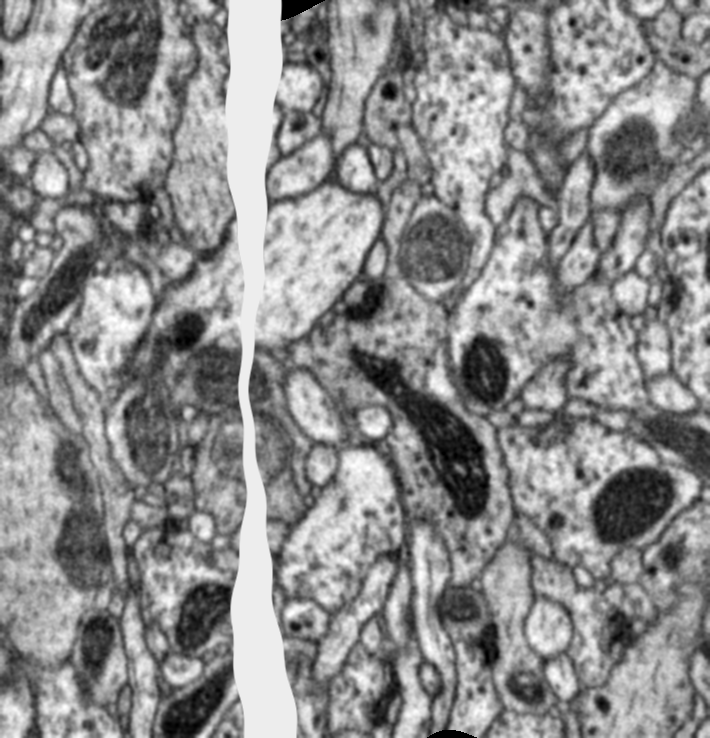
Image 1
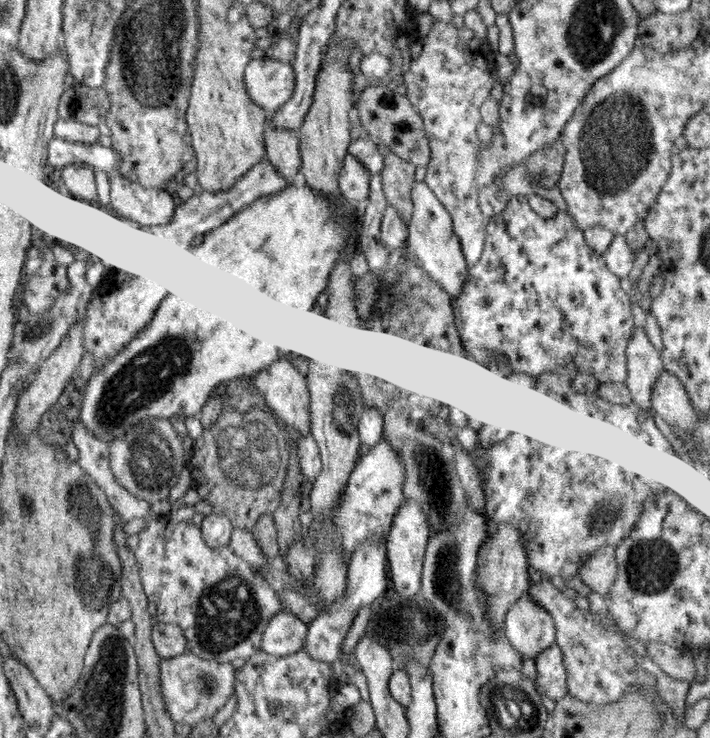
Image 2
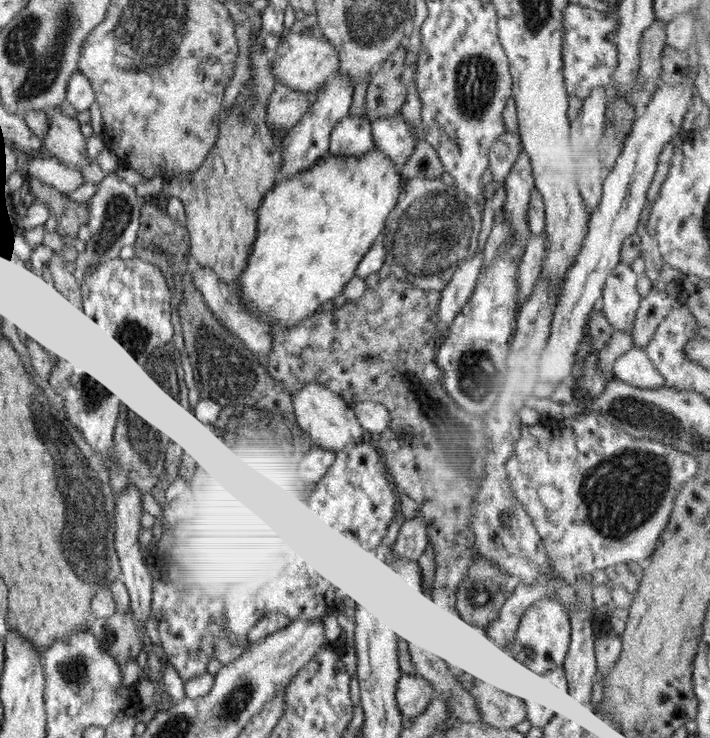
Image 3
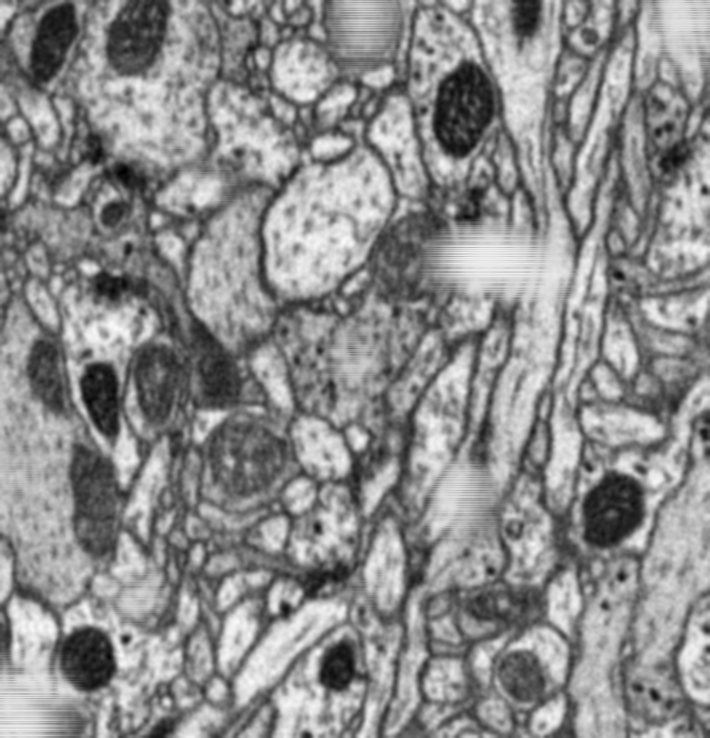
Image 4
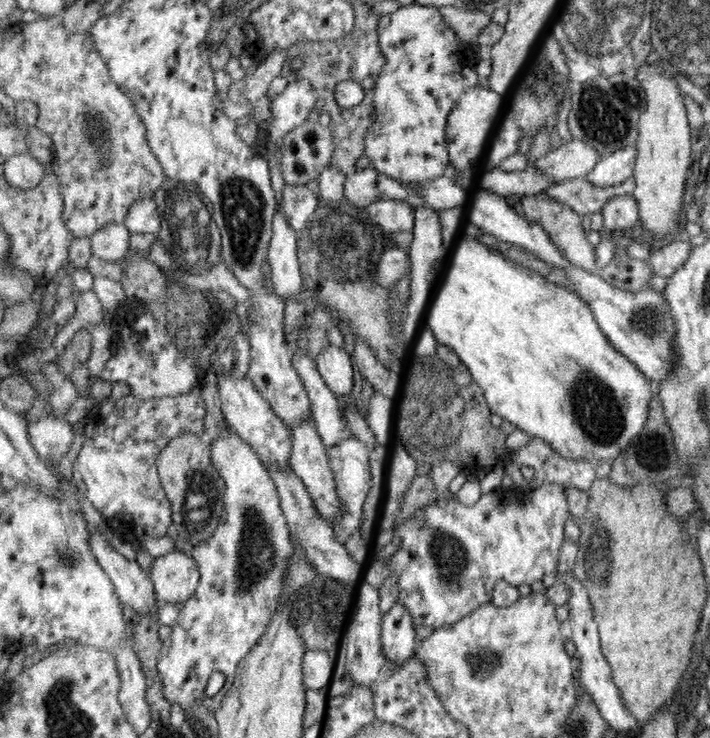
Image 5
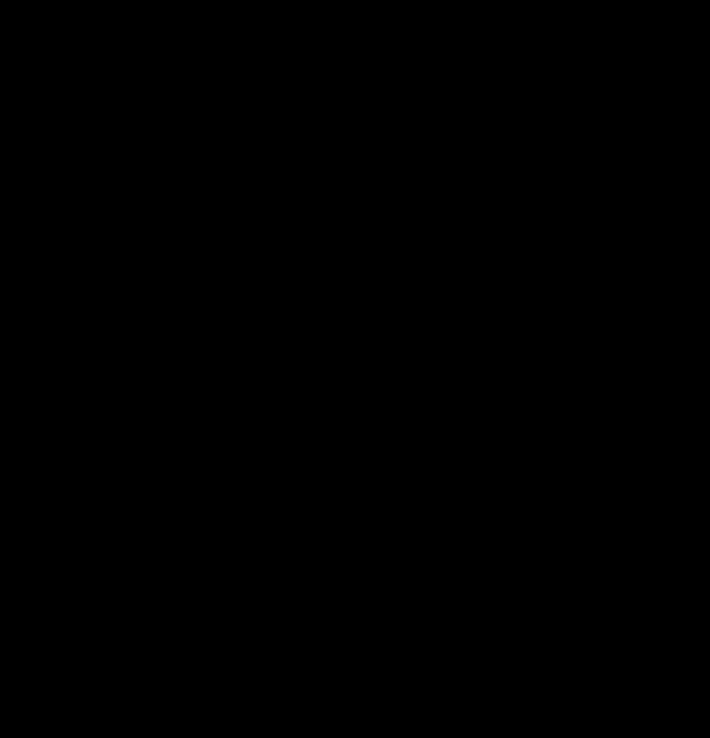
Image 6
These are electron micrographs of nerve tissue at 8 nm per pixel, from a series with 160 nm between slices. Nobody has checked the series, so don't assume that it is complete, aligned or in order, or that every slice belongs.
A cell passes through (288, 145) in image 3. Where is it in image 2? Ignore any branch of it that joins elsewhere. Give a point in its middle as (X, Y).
(122, 307)

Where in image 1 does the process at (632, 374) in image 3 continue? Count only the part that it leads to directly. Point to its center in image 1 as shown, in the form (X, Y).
(668, 394)

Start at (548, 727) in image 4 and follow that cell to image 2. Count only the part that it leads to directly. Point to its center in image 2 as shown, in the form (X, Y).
(551, 673)

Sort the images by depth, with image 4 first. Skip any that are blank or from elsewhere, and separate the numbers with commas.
4, 3, 1, 2, 5

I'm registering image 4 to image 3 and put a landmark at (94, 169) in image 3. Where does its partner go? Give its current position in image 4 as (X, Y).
(83, 183)

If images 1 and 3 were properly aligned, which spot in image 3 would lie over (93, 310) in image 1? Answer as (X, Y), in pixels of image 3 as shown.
(116, 294)

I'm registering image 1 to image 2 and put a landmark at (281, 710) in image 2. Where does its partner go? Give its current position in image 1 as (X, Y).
(313, 695)

